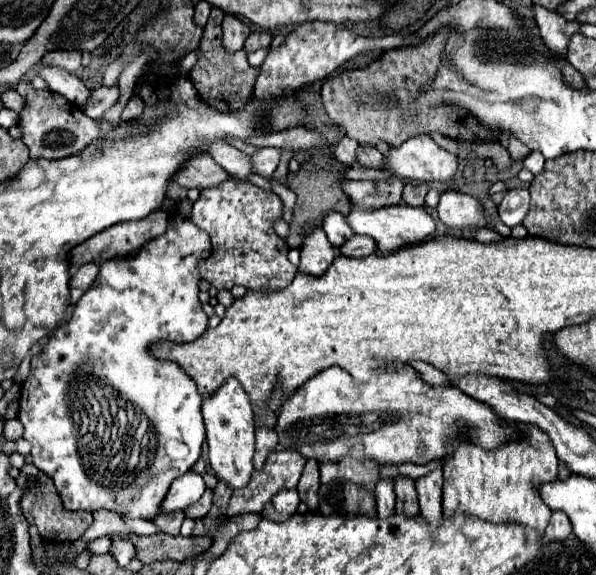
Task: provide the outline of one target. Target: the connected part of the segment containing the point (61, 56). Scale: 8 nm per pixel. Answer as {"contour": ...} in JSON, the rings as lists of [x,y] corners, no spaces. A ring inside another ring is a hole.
{"contour":[[[50,51],[42,57],[40,65],[54,65],[60,69],[68,69],[70,73],[80,69],[80,51]]]}

